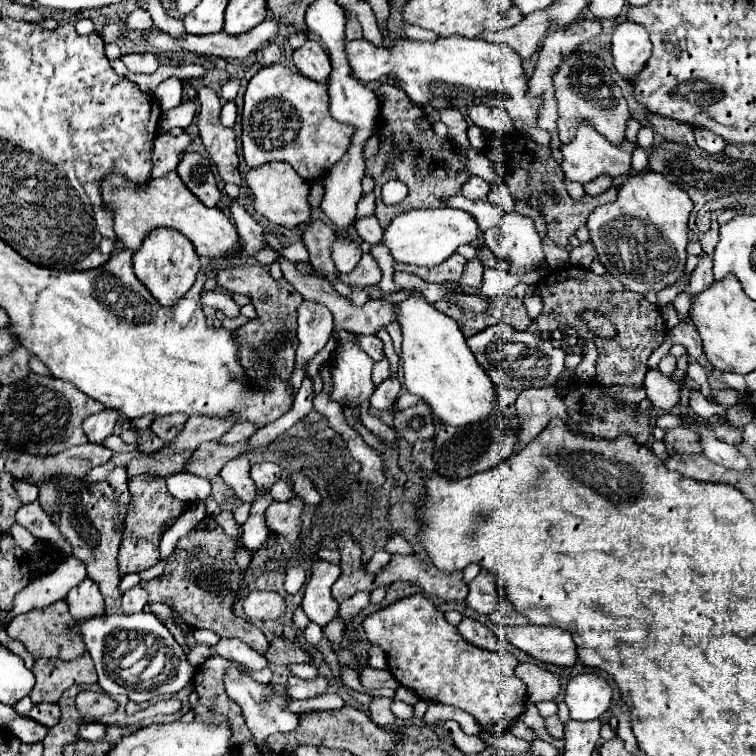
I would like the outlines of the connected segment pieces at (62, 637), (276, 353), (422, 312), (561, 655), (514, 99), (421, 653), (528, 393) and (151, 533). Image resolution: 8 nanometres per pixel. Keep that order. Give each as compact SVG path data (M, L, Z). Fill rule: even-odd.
M58 600L58 602L54 602L54 604L48 606L48 608L30 610L30 612L26 612L26 614L16 616L16 618L8 624L6 632L8 632L12 638L24 642L24 646L28 648L28 652L32 654L32 658L35 660L39 658L72 660L72 658L76 658L76 656L80 656L80 654L86 652L86 646L84 646L82 636L80 636L78 632L74 632L76 622L78 622L78 620L74 620L74 618L70 616L70 612L68 612L68 604L66 604L64 600Z
M246 264L246 266L222 270L218 272L216 280L222 288L226 288L232 294L250 296L258 312L258 320L250 320L234 332L240 346L240 362L246 368L246 376L256 380L256 384L260 386L264 386L266 372L276 374L282 380L288 380L294 370L294 352L298 348L296 308L304 298L286 280L278 280L278 282L272 280L268 270L262 268L260 264Z
M410 292L406 300L394 306L396 322L402 330L402 368L406 390L426 400L444 424L472 424L472 420L484 420L484 416L496 412L496 388L476 362L456 320L438 312L418 292Z
M506 626L506 640L526 652L528 656L556 664L556 666L574 666L576 664L576 646L572 644L572 634L556 626Z
M452 36L452 38L438 38L436 42L418 42L418 40L394 40L392 46L378 48L370 44L368 40L354 40L346 44L346 56L348 64L352 68L352 74L356 80L362 82L372 82L380 80L382 76L394 76L400 82L400 88L408 94L408 98L418 104L426 106L430 104L432 108L446 108L454 106L458 110L466 110L472 104L486 104L486 106L498 106L506 110L516 127L534 128L538 126L538 110L542 108L544 100L542 98L528 98L528 76L524 74L522 60L520 56L508 46L508 44L494 44L482 38L462 38L462 36Z
M422 594L410 596L406 600L398 600L392 606L366 616L364 632L370 640L370 644L380 646L388 654L386 656L388 670L400 682L400 686L412 690L422 700L452 704L452 706L472 714L482 732L500 736L512 726L512 722L516 722L524 714L526 684L520 678L516 678L516 674L514 674L518 660L508 652L484 652L484 650L468 644L456 632L456 626L448 624L444 620L444 614L438 612L436 606Z
M542 386L542 388L528 388L522 390L516 400L516 410L520 416L520 442L515 446L514 453L518 453L522 446L526 446L547 427L553 418L566 420L566 404L556 392L556 386Z
M138 476L128 482L130 488L130 506L126 510L124 518L124 532L122 532L122 542L120 542L120 552L118 552L118 566L120 574L130 574L130 572L142 572L158 564L158 542L160 542L160 528L172 526L180 514L186 510L184 504L174 500L164 484L164 478L152 478L152 476Z

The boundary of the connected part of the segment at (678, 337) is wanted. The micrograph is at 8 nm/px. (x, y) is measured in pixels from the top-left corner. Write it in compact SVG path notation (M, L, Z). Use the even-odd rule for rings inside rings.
M688 318L686 322L682 322L682 324L674 326L674 328L668 332L668 336L666 336L663 344L650 356L648 360L649 369L656 369L662 357L666 356L674 344L682 344L682 346L686 346L688 356L690 356L692 360L698 360L698 362L702 362L702 360L704 360L702 340L700 340L700 336L698 336L698 332L696 332L696 328L694 328L692 320Z

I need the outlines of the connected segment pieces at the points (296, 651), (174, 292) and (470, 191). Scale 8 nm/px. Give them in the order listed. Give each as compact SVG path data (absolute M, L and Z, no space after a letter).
M280 636L274 638L274 642L270 644L270 648L264 656L270 664L284 664L284 666L294 664L294 662L312 662L312 656L308 652L304 652L294 642L284 640Z
M160 228L156 232L150 232L142 248L134 252L134 274L162 306L176 304L194 284L198 270L200 262L198 254L192 248L192 242L184 238L180 232L170 228Z
M470 176L470 180L466 180L462 184L460 194L466 196L468 200L478 200L478 198L484 198L490 192L490 188L492 188L490 182L486 182L486 180L478 178L478 176Z

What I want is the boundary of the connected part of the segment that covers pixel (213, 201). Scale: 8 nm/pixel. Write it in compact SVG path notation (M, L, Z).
M186 152L182 162L178 164L178 174L188 190L198 196L198 200L208 207L214 207L220 200L220 190L214 180L212 160L204 158L196 152Z

